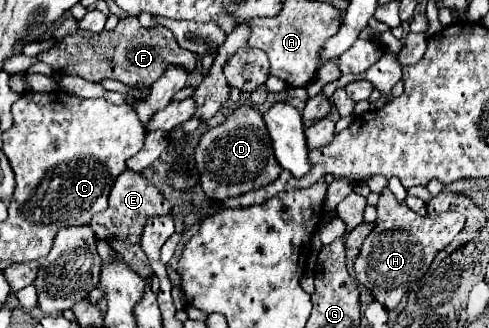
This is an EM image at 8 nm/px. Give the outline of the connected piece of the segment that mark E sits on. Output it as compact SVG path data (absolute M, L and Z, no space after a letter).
M126 169L124 173L120 173L120 177L116 179L116 183L110 191L108 209L102 213L96 213L96 217L92 217L92 221L90 221L90 227L96 233L96 237L110 243L110 247L122 255L122 259L130 265L132 271L136 271L142 279L146 279L148 275L152 275L152 269L148 265L144 251L140 249L142 227L146 225L146 221L150 217L166 215L166 213L170 213L170 209L172 209L170 203L162 197L162 193L146 177Z

